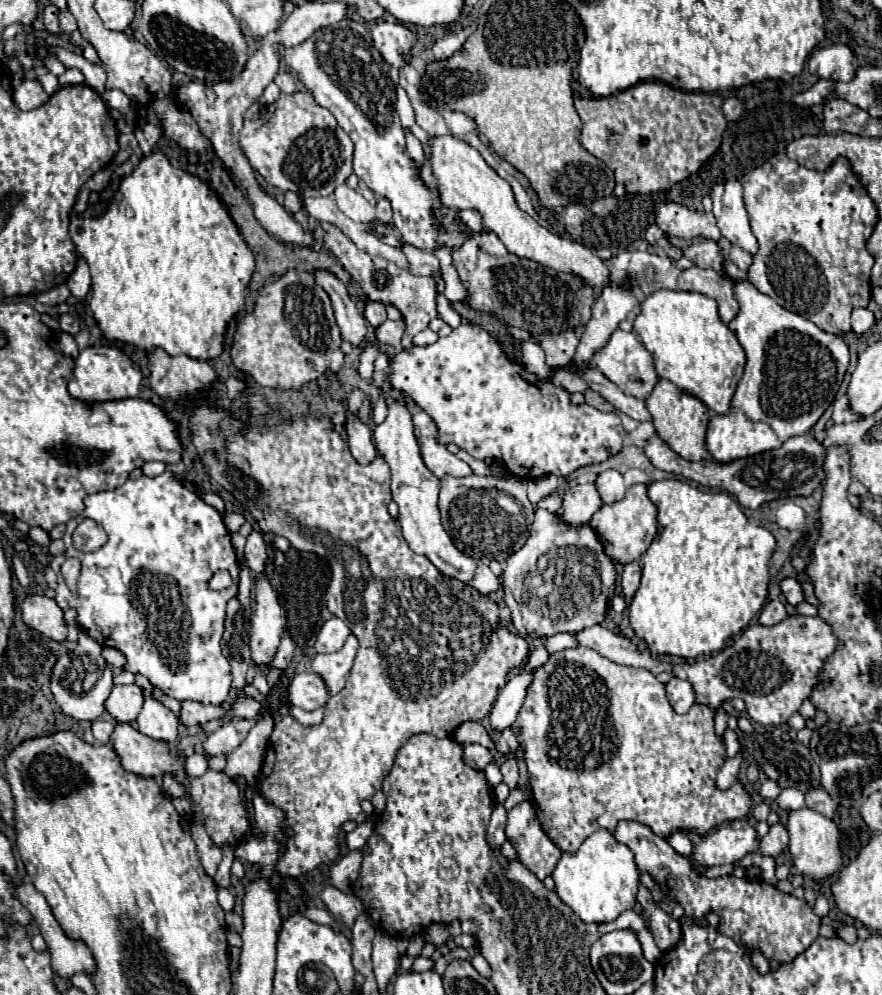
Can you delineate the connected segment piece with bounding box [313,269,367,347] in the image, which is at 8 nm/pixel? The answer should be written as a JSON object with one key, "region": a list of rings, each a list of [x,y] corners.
{"region":[[[317,269],[313,275],[315,275],[317,285],[321,285],[333,301],[335,319],[337,319],[343,339],[349,341],[353,347],[361,345],[365,331],[367,331],[366,319],[364,321],[364,316],[360,313],[357,305],[351,301],[345,283],[341,283],[333,273],[329,273],[325,269]]]}

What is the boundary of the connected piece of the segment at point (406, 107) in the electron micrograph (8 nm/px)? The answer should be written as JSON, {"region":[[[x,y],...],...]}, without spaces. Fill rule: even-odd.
{"region":[[[397,87],[397,113],[399,113],[399,119],[401,119],[401,125],[405,129],[409,129],[425,147],[425,153],[429,153],[429,135],[415,123],[415,113],[413,113],[413,107],[409,103],[409,97],[407,93]]]}

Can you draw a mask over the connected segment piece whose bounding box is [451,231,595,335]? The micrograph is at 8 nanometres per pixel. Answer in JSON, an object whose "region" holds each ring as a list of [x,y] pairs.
{"region":[[[493,231],[467,235],[463,247],[451,251],[451,255],[459,279],[467,289],[465,305],[477,311],[495,313],[515,329],[557,335],[565,329],[583,327],[585,315],[591,315],[591,305],[595,301],[593,289],[579,275],[559,273],[535,261],[507,253]]]}

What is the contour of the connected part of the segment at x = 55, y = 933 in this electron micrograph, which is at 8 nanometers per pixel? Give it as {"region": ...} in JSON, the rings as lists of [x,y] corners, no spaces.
{"region":[[[23,883],[23,885],[17,885],[15,887],[15,893],[19,897],[19,901],[33,913],[33,921],[37,923],[43,939],[47,941],[47,947],[49,947],[49,953],[51,953],[51,967],[53,971],[59,975],[59,977],[65,977],[65,979],[71,979],[75,973],[85,973],[85,975],[91,975],[97,971],[97,965],[95,965],[95,959],[89,951],[89,947],[79,941],[79,939],[71,939],[67,937],[67,933],[61,929],[61,925],[57,923],[57,919],[53,917],[53,911],[49,907],[49,903],[45,901],[45,897],[31,885],[31,883]]]}

